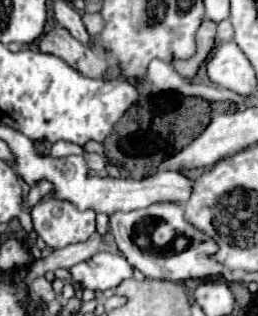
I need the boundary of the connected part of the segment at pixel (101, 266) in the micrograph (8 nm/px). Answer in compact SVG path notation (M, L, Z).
M98 252L90 260L76 264L70 268L70 284L82 286L88 290L108 290L116 288L122 280L132 278L132 266L120 254Z

